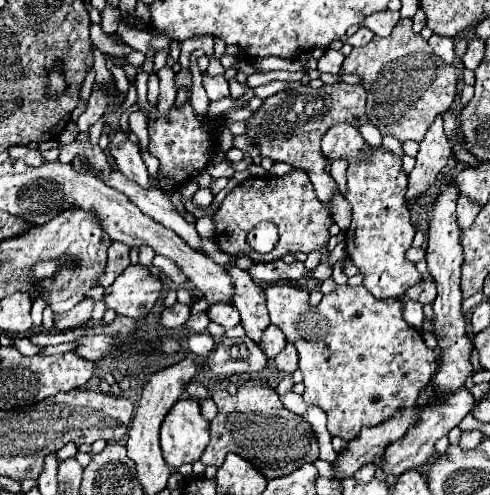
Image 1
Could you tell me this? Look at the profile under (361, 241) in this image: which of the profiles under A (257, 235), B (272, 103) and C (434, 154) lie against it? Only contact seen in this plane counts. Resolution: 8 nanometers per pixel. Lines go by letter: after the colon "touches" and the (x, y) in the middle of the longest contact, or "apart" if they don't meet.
A: apart
B: touches (326, 133)
C: touches (406, 189)

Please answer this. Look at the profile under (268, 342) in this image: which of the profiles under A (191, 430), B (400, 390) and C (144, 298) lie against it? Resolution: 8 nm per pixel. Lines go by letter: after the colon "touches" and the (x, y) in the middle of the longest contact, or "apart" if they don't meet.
A: apart
B: touches (281, 329)
C: apart

